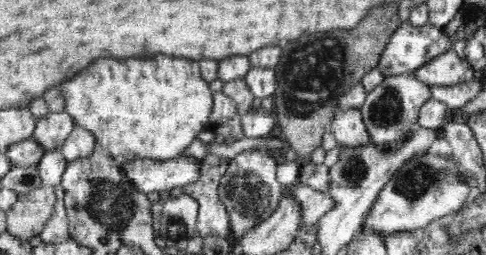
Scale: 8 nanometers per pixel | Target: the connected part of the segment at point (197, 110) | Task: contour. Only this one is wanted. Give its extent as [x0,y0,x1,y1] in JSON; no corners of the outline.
[60,54,213,162]

